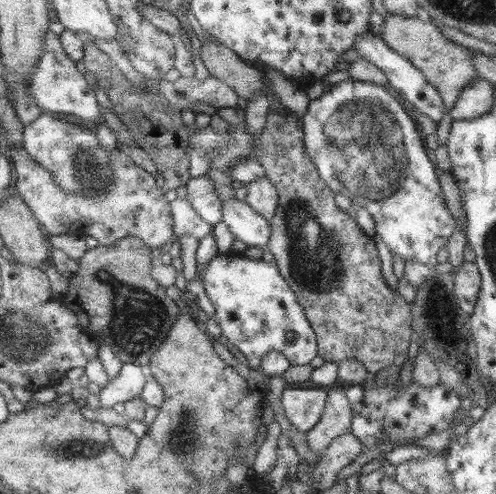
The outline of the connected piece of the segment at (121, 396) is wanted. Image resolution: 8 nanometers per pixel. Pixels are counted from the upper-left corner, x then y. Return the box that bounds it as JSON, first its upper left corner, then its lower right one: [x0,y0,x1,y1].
[99,363,149,408]

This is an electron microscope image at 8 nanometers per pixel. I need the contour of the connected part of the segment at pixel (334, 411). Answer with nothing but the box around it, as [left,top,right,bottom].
[306,389,352,454]

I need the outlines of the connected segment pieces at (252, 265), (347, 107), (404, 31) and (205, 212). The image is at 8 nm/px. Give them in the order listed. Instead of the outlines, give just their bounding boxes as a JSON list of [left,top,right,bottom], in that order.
[[200,252,318,368],[301,78,457,269],[380,13,479,111],[188,176,222,225]]

